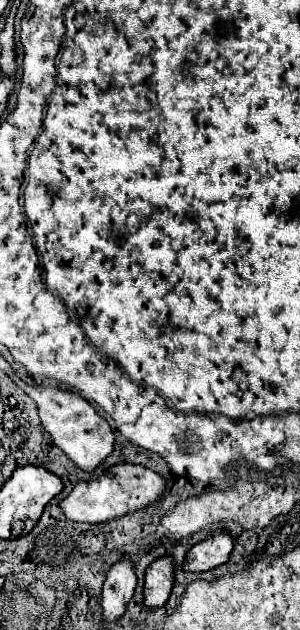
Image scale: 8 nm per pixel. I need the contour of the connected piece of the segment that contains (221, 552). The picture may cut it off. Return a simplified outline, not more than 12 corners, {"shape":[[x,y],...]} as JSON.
{"shape":[[224,530],[188,550],[184,570],[212,570],[228,560],[232,536]]}

